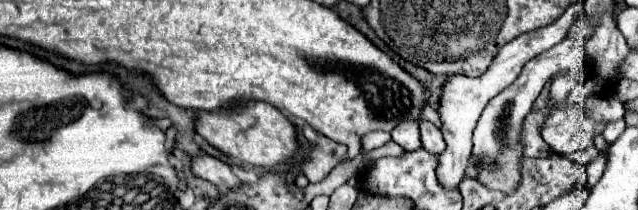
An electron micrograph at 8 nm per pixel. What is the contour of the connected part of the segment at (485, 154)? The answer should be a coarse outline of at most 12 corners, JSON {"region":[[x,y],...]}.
{"region":[[591,22],[531,60],[473,130],[477,182],[521,184],[523,120],[545,82],[585,60]]}

